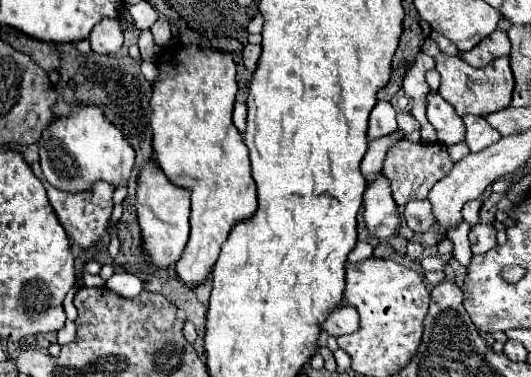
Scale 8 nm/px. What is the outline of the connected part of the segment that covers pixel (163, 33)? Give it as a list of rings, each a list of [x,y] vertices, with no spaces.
[[[160,17],[160,19],[152,25],[150,31],[152,31],[152,35],[154,35],[158,47],[162,47],[162,45],[172,37],[172,33],[170,33],[170,23],[168,23],[164,17]]]

